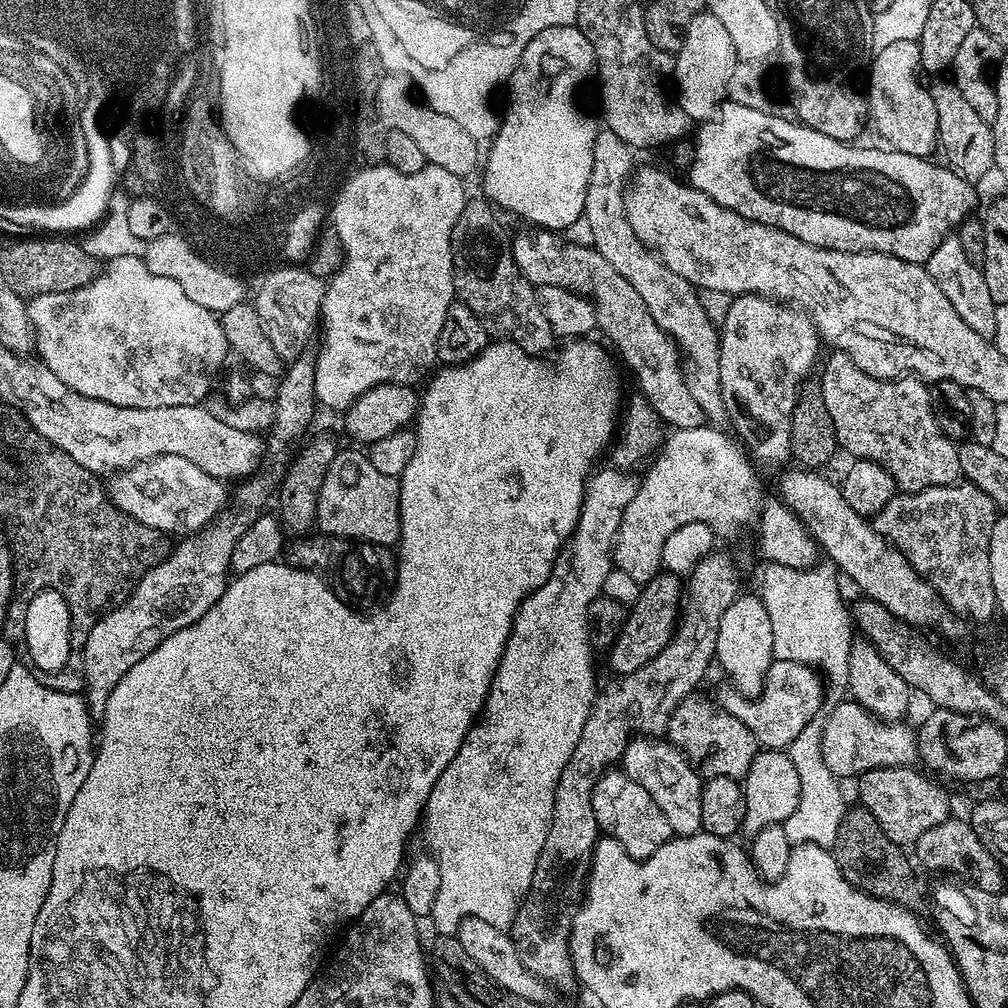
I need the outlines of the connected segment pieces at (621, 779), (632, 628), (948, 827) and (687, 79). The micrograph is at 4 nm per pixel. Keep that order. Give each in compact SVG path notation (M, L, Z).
M609 770L600 777L592 791L592 805L596 823L616 837L621 846L636 860L646 860L653 856L666 841L673 839L670 822L658 804L638 784L628 779L623 770Z
M658 574L653 580L649 580L640 590L640 597L631 605L628 620L622 626L618 638L608 649L606 656L615 675L625 676L634 674L634 670L642 670L646 662L658 658L664 647L672 640L672 634L678 627L678 617L682 607L682 580L673 574Z
M949 818L938 826L933 826L931 830L926 830L922 838L918 838L914 845L914 860L921 869L929 868L932 872L949 872L949 877L965 876L972 880L975 887L987 892L1001 893L1005 891L1006 874L1000 869L1000 863L994 858L994 854L985 844L980 841L978 834L974 834L971 823L967 819L956 820Z
M699 12L684 32L684 42L673 59L672 80L676 82L676 101L695 123L715 119L722 104L722 93L732 68L738 63L734 44L722 20L713 12Z

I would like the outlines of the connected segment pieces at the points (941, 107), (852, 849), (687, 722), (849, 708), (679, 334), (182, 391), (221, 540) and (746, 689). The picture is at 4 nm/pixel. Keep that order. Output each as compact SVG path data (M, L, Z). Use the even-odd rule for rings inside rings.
M936 78L930 84L930 91L934 98L934 110L938 110L938 148L946 161L947 167L957 176L964 177L969 182L975 182L994 162L994 138L992 125L985 122L970 102L966 102L962 90L948 78ZM948 159L948 160L947 160Z
M862 806L849 807L842 818L842 826L838 826L838 838L830 849L835 856L840 872L860 892L879 900L889 900L903 908L919 909L919 904L925 903L926 896L920 893L920 884L916 881L917 869L903 847L890 838L882 826L878 826L878 818L870 814ZM913 868L913 869L912 869ZM916 871L916 872L915 872Z
M700 694L684 697L674 714L670 714L666 740L685 756L689 766L704 780L723 776L740 780L754 762L758 751L756 739L734 714L726 714L726 710L708 700L703 700Z
M851 698L834 705L832 713L826 716L822 720L822 758L826 758L826 766L830 766L838 778L859 778L863 772L875 768L899 768L917 763L920 750L916 745L916 732L908 729L907 723L880 720Z
M607 126L597 131L582 217L590 226L591 246L638 290L639 297L646 302L658 326L670 339L675 340L686 365L685 382L705 417L712 422L723 421L726 413L720 389L720 338L717 325L707 316L696 285L686 282L682 274L674 274L674 270L670 270L670 266L666 266L666 262L662 262L652 249L643 244L638 234L634 234L634 226L630 226L630 218L626 218L624 193L628 190L628 181L634 171L632 156L633 149Z
M127 256L117 260L107 261L108 268L99 273L95 280L91 280L86 286L78 290L69 292L51 292L41 296L31 297L27 301L28 317L32 323L32 329L36 331L35 351L40 352L39 359L66 386L85 395L86 398L101 399L102 402L113 403L114 406L122 407L160 407L160 406L190 406L191 404L199 405L204 402L208 396L208 391L212 388L212 379L220 372L220 367L224 364L224 359L230 356L230 349L226 342L226 334L222 330L217 313L206 310L206 306L198 306L174 278L162 278L158 274L151 272L144 264L143 259L139 256Z
M253 474L247 478L241 479L234 488L234 500L240 505L237 508L229 507L220 513L215 520L211 520L205 528L201 528L192 535L183 537L179 541L180 545L173 547L158 566L154 566L146 573L136 587L128 593L126 599L115 605L111 610L104 613L97 620L96 625L87 629L84 640L84 692L88 711L93 717L100 718L104 715L104 707L108 701L108 695L122 682L122 678L146 654L150 654L162 641L170 638L178 630L198 622L206 610L210 610L222 598L222 594L227 590L230 583L230 554L234 554L234 546L238 546L238 538L246 534L248 527L256 521L257 516L261 515L264 499L268 495L273 495L274 484L267 480L261 474Z
M741 594L731 606L722 614L720 625L718 626L718 638L716 639L716 658L715 663L721 664L728 671L731 687L736 688L749 698L759 696L764 689L764 679L770 670L774 659L774 629L770 627L770 614L766 614L766 606L759 595Z

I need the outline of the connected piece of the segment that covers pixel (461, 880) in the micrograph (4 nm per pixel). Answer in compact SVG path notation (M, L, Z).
M615 466L607 467L602 469L601 472L599 469L595 474L588 477L584 486L584 501L580 507L580 517L576 523L576 529L565 540L563 548L556 555L556 565L552 567L552 573L546 578L544 585L538 590L531 592L529 596L524 597L520 604L520 609L512 619L512 632L508 636L500 664L496 667L496 673L492 679L488 697L484 699L484 711L476 723L473 724L472 729L466 734L462 746L456 751L454 758L446 766L446 770L442 770L442 774L438 778L436 785L433 786L430 798L424 806L422 817L424 840L428 843L427 851L436 859L438 874L442 874L442 886L438 886L438 898L434 898L430 923L437 928L435 931L441 936L453 935L456 927L467 916L482 918L482 922L490 922L490 926L498 926L505 930L511 929L514 918L520 909L520 903L532 888L536 863L540 857L541 850L544 849L546 834L552 821L554 790L558 786L558 778L562 774L566 762L570 762L570 754L574 754L574 746L578 746L578 738L582 738L582 726L586 726L586 718L590 714L592 703L596 701L596 693L598 691L596 672L592 669L594 649L588 637L588 607L592 600L601 595L603 579L614 568L612 563L612 543L616 541L618 526L622 522L622 514L626 510L630 498L634 498L634 494L640 485L639 477L631 471L621 470Z

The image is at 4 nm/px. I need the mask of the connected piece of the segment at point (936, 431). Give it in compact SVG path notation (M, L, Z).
M833 351L825 362L825 372L818 376L826 410L834 422L836 443L857 460L873 460L894 478L900 492L921 492L934 486L946 486L961 479L957 445L938 426L932 413L932 403L925 381L909 374L894 380L879 380L866 374L845 352Z

